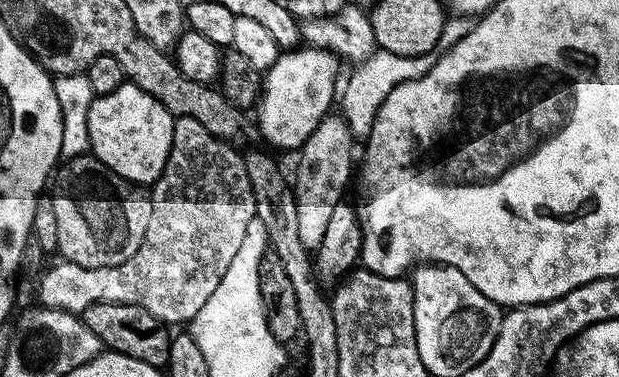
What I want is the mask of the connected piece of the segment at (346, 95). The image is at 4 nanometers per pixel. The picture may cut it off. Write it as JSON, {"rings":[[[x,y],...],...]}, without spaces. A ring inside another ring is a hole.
{"rings":[[[379,49],[369,54],[364,62],[353,70],[355,72],[349,77],[345,87],[343,84],[340,93],[340,102],[342,101],[340,113],[348,123],[348,130],[353,138],[358,141],[367,140],[377,111],[382,101],[389,95],[390,89],[397,87],[400,83],[424,76],[434,67],[437,58],[435,52],[412,58],[398,57],[397,54]]]}

